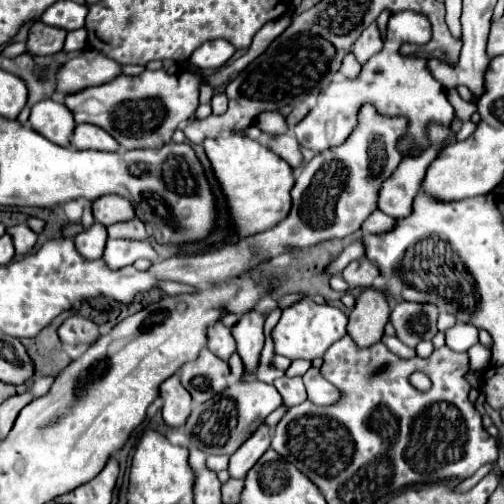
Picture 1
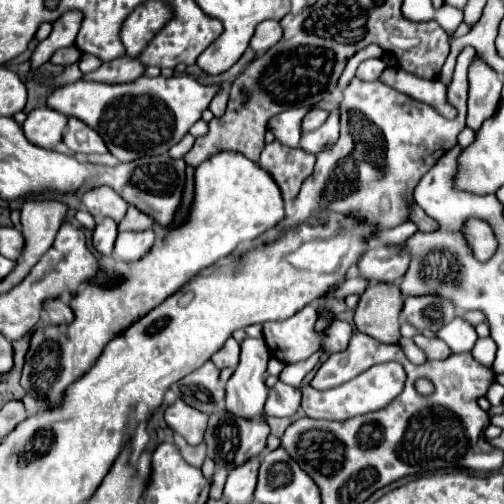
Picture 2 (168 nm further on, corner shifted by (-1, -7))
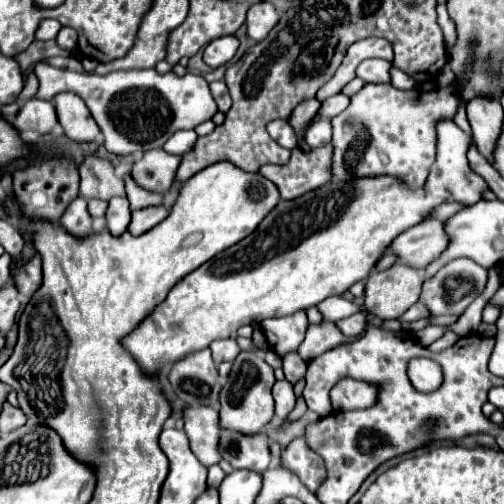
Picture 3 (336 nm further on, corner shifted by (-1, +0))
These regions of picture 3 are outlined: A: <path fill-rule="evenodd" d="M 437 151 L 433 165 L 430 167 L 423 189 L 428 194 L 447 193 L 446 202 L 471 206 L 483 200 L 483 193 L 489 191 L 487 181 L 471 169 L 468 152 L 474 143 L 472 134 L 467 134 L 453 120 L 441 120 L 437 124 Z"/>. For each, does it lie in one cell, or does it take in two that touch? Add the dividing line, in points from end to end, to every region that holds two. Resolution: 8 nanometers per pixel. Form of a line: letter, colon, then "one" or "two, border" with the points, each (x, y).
A: one

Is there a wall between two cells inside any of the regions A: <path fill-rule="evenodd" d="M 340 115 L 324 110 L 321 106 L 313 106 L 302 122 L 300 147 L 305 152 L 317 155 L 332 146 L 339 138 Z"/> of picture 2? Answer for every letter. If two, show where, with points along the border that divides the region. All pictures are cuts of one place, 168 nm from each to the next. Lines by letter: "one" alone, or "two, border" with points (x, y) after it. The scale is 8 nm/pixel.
A: two, border (330, 112), (322, 124), (314, 129), (302, 131)

